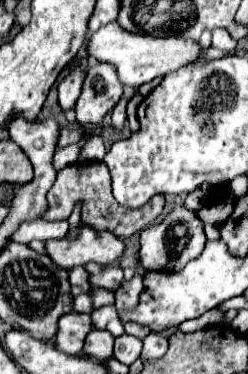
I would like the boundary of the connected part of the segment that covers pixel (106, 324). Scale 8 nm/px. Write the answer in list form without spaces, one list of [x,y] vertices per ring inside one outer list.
[[[114,305],[100,307],[100,309],[92,311],[92,323],[96,329],[110,331],[114,337],[124,335],[124,327],[122,327],[122,321],[118,319],[118,311]]]

